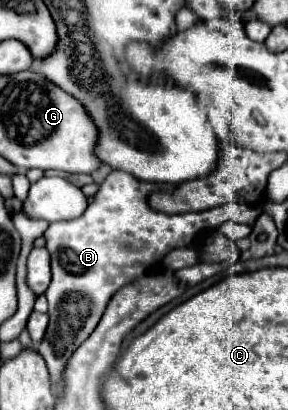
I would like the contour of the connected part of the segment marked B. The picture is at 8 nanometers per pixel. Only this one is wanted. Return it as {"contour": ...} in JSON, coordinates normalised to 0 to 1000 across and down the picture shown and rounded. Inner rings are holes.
{"contour":[[[389,417],[347,451],[340,471],[326,476],[285,529],[250,539],[201,539],[160,559],[160,607],[181,627],[181,690],[153,715],[174,744],[174,788],[132,846],[132,861],[153,871],[181,934],[201,954],[215,954],[222,944],[229,880],[250,871],[257,851],[271,851],[333,802],[382,724],[417,700],[521,661],[535,641],[549,646],[597,607],[660,598],[674,588],[674,573],[750,559],[792,537],[816,539],[819,529],[806,524],[816,500],[809,493],[722,515],[618,524],[535,515],[514,500],[514,476],[535,461],[597,456],[604,451],[528,451],[458,432],[451,422]],[[243,720],[299,724],[313,744]]]}

